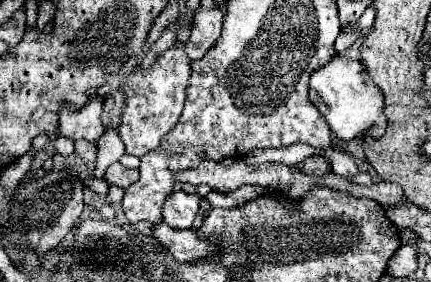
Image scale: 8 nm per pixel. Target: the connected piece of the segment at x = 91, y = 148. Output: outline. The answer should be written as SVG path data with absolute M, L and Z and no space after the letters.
M78 140L78 142L76 142L76 152L86 160L86 164L92 164L92 162L96 160L96 146L90 144L90 142Z

